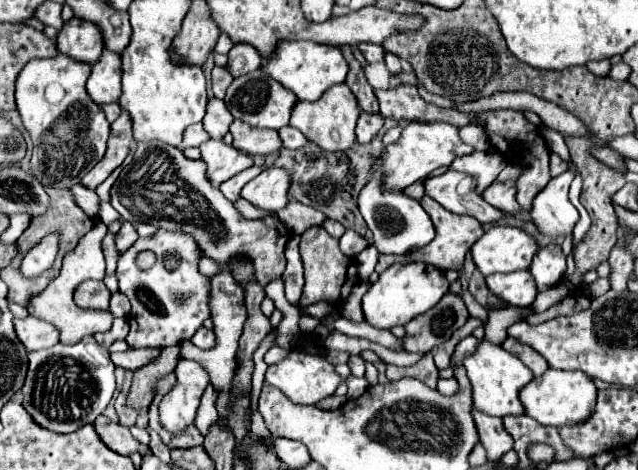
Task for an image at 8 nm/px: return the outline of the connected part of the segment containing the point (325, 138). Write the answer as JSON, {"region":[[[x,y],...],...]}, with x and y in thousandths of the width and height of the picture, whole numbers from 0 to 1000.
{"region":[[[536,177],[536,181],[524,181],[511,194],[511,202],[505,202],[505,211],[492,215],[492,219],[480,219],[480,215],[467,215],[464,228],[458,232],[458,249],[455,249],[455,266],[464,270],[467,279],[476,283],[476,291],[498,309],[508,321],[527,326],[527,321],[545,321],[555,300],[555,274],[558,274],[558,257],[561,257],[564,232],[561,232],[561,215],[555,206],[555,198]]]}

